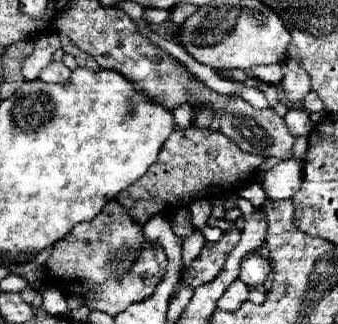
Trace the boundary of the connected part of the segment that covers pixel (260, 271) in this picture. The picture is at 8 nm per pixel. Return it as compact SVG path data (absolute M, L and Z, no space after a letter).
M251 252L241 262L239 278L249 286L261 286L261 284L265 284L269 272L271 272L269 260L265 260L259 252Z

